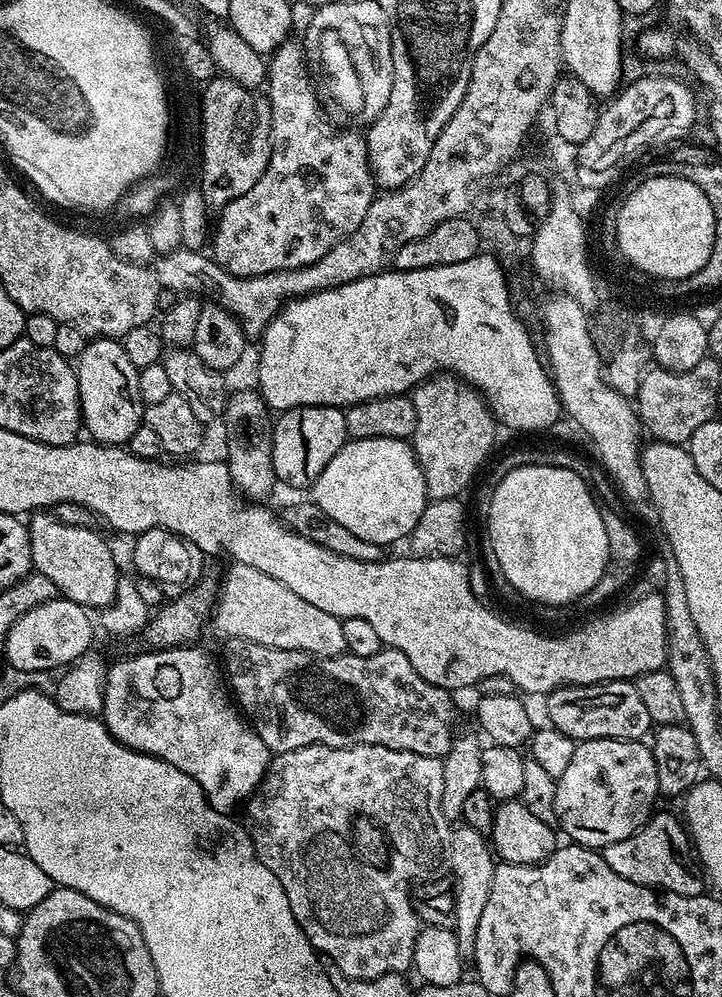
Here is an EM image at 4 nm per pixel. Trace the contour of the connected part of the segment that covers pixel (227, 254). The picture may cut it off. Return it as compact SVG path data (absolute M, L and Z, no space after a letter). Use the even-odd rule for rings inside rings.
M295 38L285 40L282 47L271 53L267 66L266 96L272 110L269 164L253 188L222 209L214 224L216 252L224 256L223 267L233 276L261 276L318 262L322 254L362 226L362 218L366 218L378 192L372 169L368 167L367 139L361 133L359 136L356 132L335 132L324 121L320 100L308 77L310 64L304 55L303 43Z

